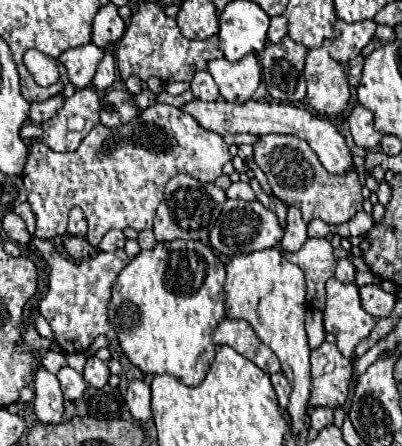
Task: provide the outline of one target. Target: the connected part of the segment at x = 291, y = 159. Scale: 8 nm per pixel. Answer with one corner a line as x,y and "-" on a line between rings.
263,134
253,144
253,158
255,164
265,172
273,194
287,206
299,206
307,224
315,218
321,218
329,224
345,224
363,206
359,176
355,172
347,172
343,176
329,174
321,166
311,146
301,138
291,134

